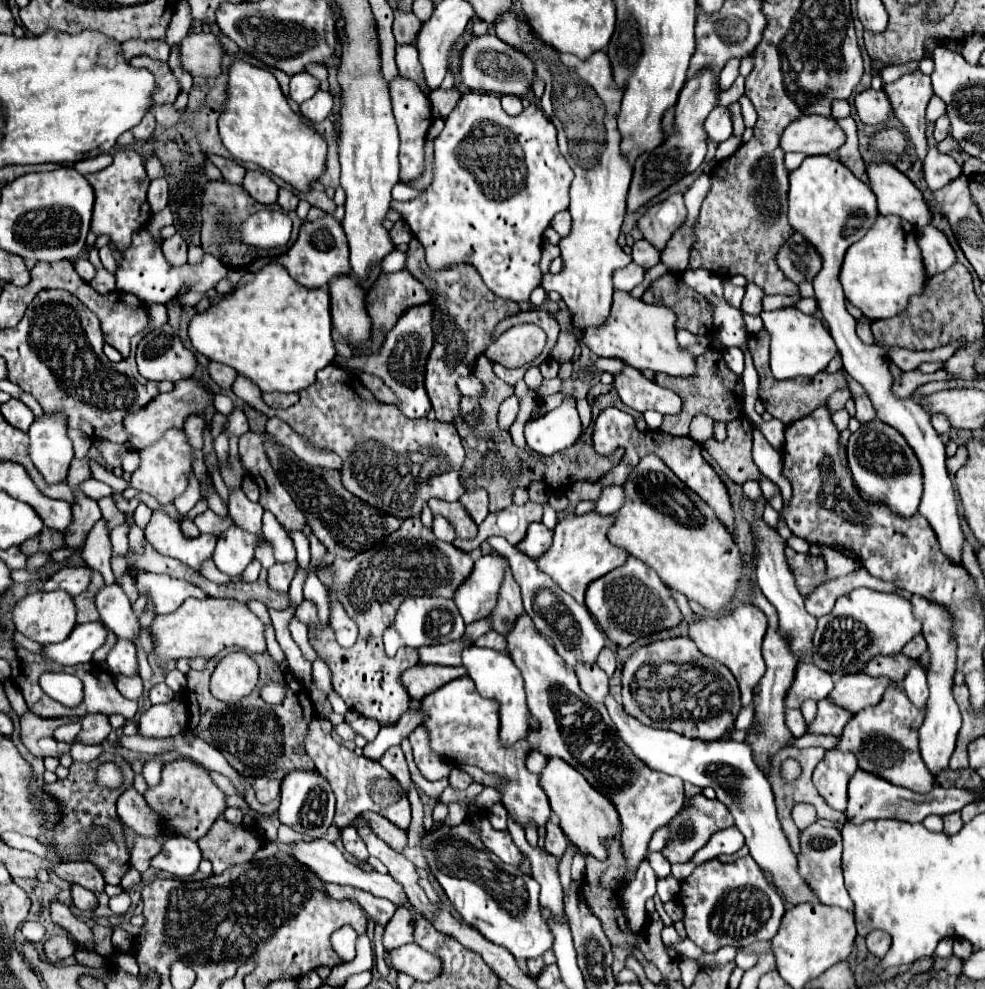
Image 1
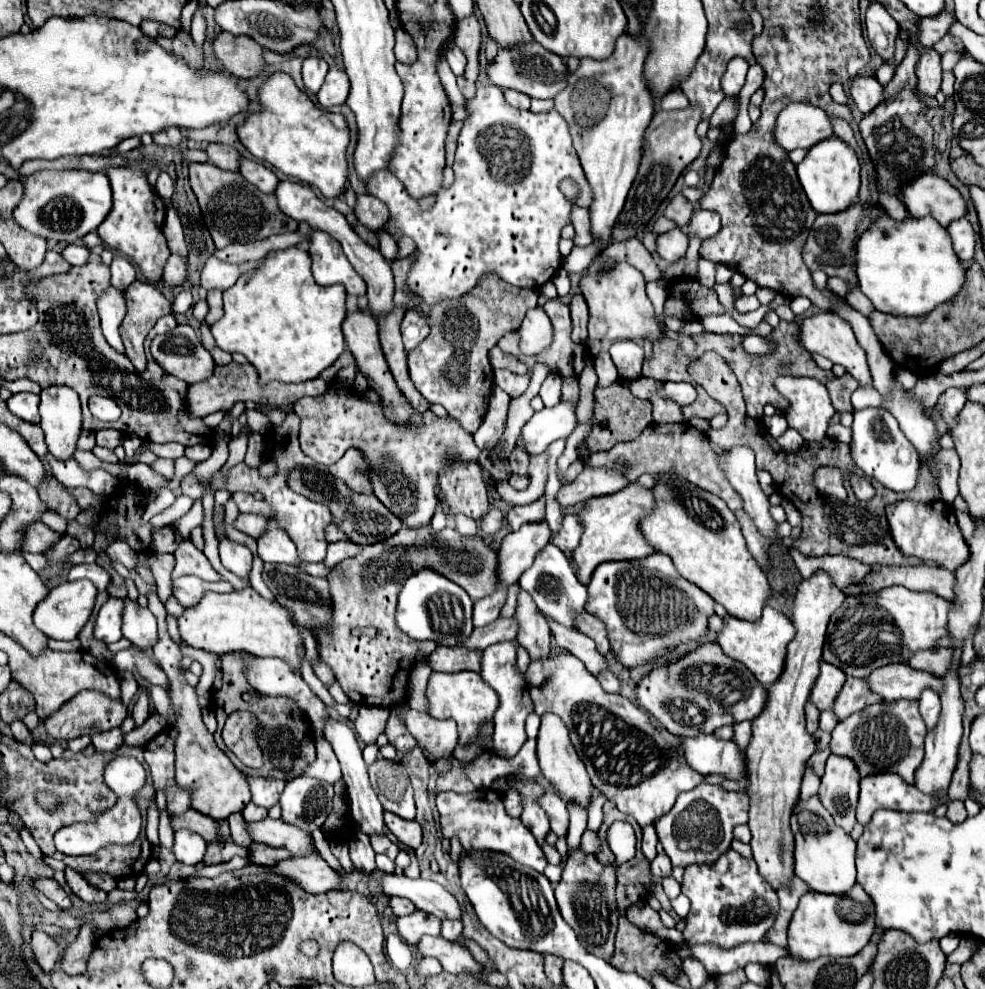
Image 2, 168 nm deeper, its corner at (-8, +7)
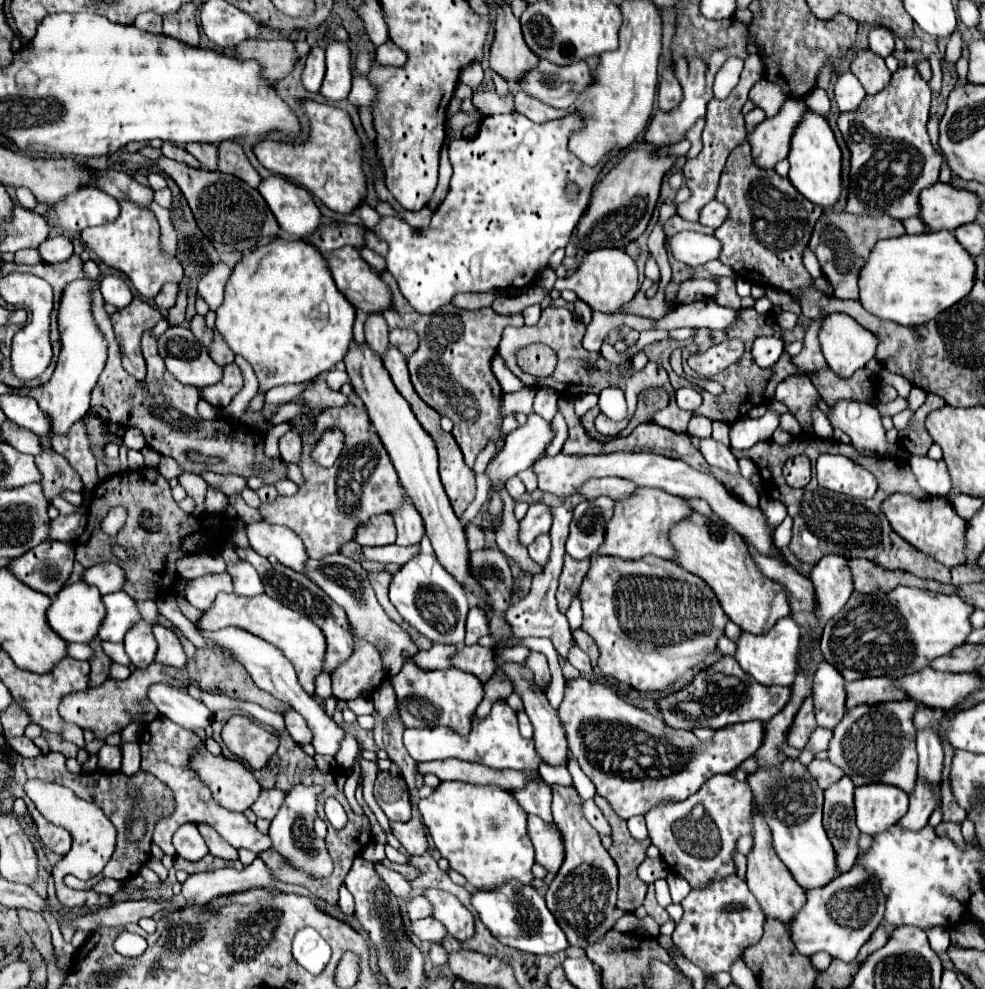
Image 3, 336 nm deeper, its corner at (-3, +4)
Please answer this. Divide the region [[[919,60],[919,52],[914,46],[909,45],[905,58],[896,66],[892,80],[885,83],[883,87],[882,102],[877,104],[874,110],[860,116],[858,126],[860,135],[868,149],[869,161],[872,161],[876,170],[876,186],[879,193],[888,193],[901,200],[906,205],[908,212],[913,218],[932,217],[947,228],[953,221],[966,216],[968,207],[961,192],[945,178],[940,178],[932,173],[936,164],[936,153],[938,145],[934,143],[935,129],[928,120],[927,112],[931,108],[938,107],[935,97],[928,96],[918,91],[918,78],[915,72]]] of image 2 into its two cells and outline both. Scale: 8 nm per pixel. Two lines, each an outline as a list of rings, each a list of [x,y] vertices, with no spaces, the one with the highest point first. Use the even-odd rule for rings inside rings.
[[[909,45],[905,58],[896,66],[892,80],[883,87],[882,102],[874,110],[860,116],[860,135],[868,149],[869,161],[876,170],[876,186],[879,193],[888,193],[901,200],[905,186],[922,174],[931,172],[936,164],[938,145],[934,143],[935,129],[928,120],[927,112],[938,107],[935,97],[918,91],[918,78],[915,72],[919,52]]]
[[[932,171],[906,185],[901,202],[906,205],[911,217],[935,218],[943,228],[965,217],[968,212],[961,192]]]

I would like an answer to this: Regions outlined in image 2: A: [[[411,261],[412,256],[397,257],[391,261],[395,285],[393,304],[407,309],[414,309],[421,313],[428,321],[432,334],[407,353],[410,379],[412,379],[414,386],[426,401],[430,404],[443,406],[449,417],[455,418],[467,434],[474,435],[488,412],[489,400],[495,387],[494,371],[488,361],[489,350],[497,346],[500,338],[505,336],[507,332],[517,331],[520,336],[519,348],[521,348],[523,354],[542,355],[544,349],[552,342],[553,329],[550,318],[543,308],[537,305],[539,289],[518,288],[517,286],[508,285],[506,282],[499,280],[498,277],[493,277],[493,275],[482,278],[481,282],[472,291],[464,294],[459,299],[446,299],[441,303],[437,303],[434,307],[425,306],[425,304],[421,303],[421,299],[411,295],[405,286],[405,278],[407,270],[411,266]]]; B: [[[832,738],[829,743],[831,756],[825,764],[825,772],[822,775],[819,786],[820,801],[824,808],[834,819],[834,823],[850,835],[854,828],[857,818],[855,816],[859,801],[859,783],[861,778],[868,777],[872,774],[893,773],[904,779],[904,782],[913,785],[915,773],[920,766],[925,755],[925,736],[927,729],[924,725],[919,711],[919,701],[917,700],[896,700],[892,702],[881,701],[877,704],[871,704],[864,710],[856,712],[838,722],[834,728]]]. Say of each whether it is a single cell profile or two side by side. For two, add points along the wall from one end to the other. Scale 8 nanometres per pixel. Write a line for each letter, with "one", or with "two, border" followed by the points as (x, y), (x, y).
A: two, border (537, 305), (532, 306), (524, 314), (517, 331)
B: two, border (831, 754), (847, 757), (854, 764), (861, 777)

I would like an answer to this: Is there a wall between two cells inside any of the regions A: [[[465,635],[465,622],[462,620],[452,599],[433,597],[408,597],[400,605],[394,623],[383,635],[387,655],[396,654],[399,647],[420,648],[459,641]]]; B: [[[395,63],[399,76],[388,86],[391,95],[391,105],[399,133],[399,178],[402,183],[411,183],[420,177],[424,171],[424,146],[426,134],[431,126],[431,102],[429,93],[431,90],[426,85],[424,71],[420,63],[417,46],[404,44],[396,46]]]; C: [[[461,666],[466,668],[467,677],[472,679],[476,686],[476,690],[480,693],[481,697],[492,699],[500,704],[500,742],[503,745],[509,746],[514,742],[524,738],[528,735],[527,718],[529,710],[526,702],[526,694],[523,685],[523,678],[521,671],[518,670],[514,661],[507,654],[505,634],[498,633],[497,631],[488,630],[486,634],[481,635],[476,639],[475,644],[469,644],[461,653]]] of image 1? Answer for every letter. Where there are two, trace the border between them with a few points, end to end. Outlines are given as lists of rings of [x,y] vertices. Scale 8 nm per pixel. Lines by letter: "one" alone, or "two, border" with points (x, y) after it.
A: one
B: two, border (399, 76), (413, 80), (428, 96)
C: two, border (475, 644), (488, 646), (506, 653)

